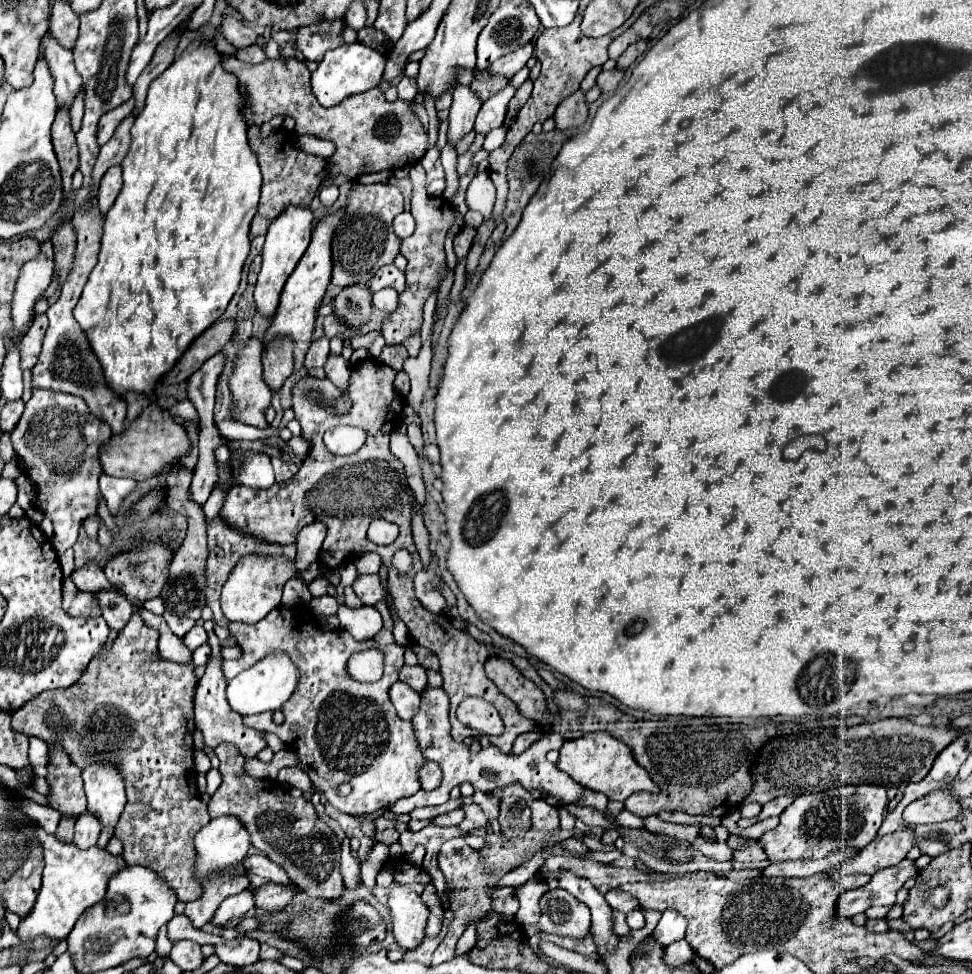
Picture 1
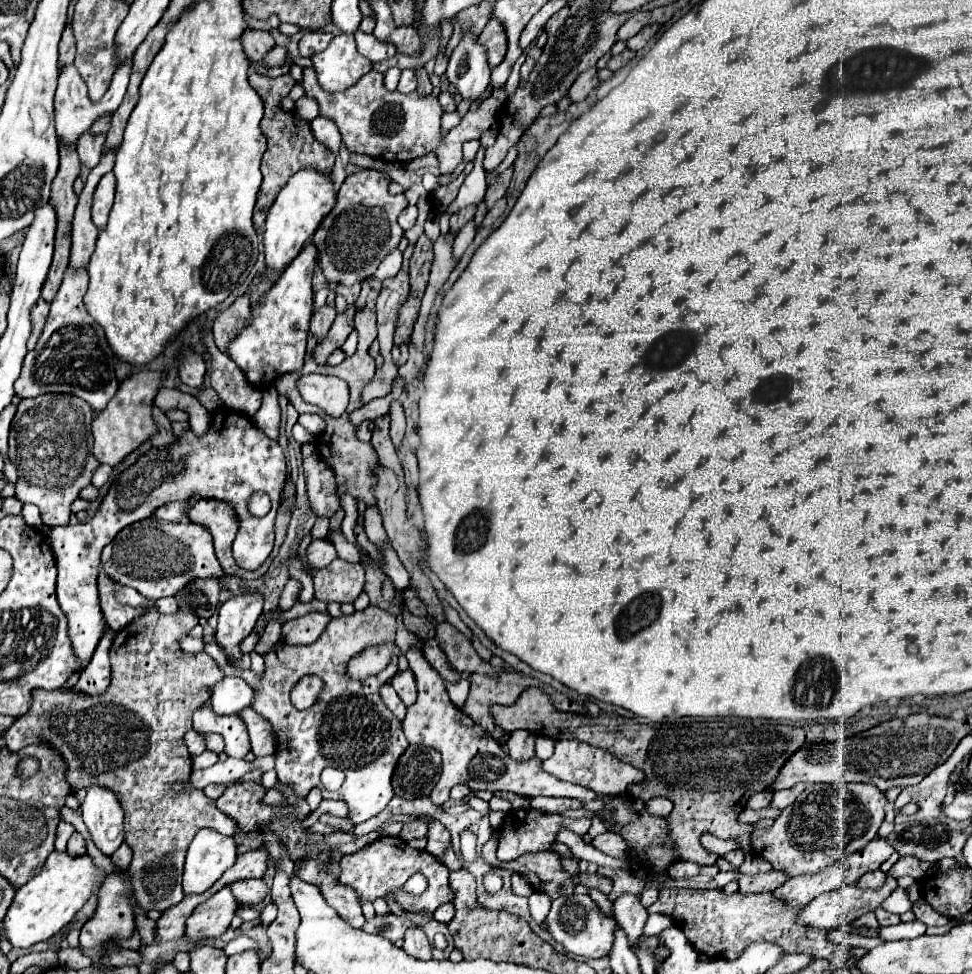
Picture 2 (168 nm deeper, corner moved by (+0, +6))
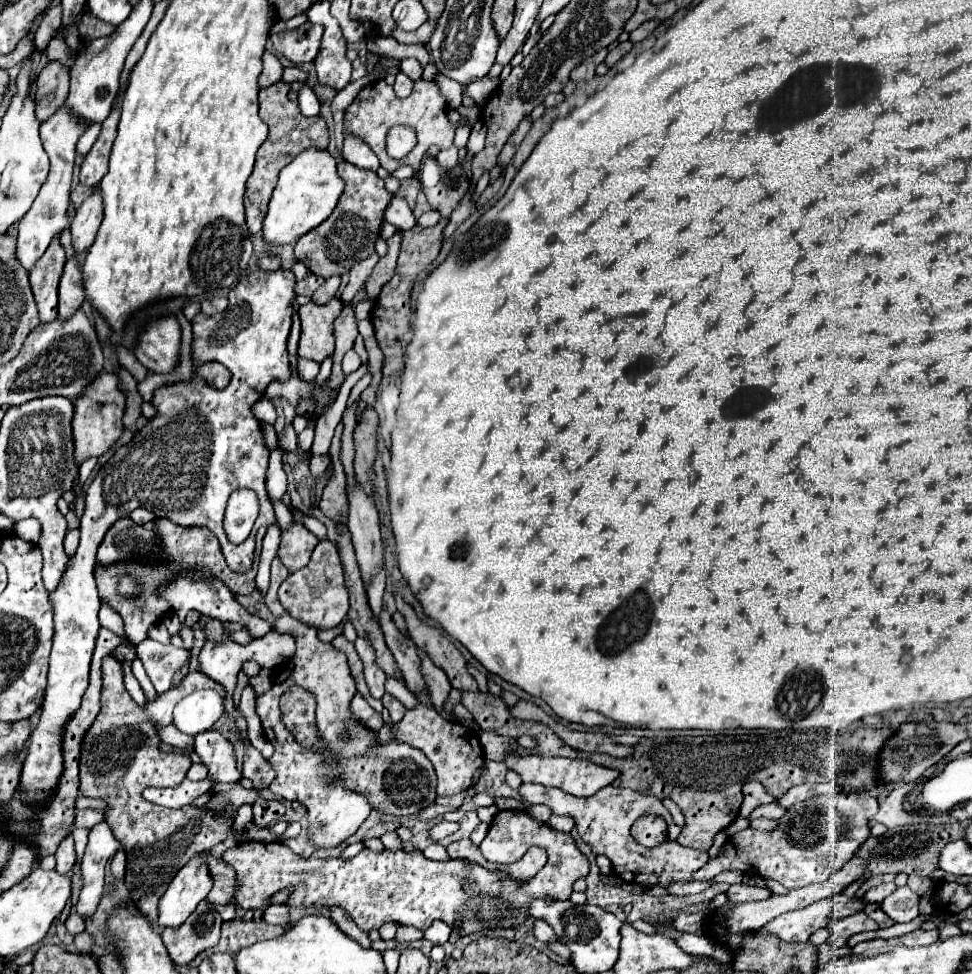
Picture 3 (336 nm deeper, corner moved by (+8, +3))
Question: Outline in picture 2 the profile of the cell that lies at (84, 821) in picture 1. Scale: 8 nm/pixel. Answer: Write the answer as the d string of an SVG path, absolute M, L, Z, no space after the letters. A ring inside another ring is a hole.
M77 832L71 834L71 838L67 842L67 854L73 856L73 858L85 854L85 840L81 838L81 834L77 834Z

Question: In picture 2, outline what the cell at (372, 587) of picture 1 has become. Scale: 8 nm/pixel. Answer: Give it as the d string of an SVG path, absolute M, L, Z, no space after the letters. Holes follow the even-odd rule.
M335 558L329 566L315 570L311 578L317 600L325 604L345 604L353 602L363 592L365 570L359 562L345 562L341 558Z

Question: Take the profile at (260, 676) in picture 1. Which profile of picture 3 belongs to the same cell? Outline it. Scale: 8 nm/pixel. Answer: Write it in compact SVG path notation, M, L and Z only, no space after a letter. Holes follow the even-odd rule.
M201 689L177 703L173 711L173 725L187 735L197 735L211 729L221 715L223 695L215 689Z

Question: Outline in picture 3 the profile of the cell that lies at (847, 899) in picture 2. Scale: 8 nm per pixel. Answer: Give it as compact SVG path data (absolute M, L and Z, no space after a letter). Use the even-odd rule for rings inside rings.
M839 893L837 897L827 897L825 901L817 901L813 905L807 905L805 909L785 913L785 915L769 921L763 927L763 931L773 933L787 943L809 941L809 937L817 929L829 927L831 915L835 911L839 911L839 917L849 917L849 915L855 915L857 911L861 911L865 905L867 903L863 899L857 899L857 897L849 899Z

